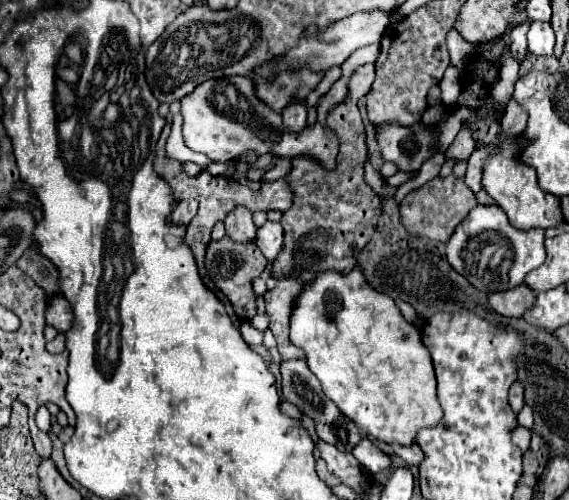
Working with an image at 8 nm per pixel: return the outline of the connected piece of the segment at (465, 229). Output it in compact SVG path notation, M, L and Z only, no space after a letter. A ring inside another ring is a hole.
M476 205L446 243L446 259L476 289L484 293L506 291L522 285L526 273L544 263L544 229L514 229L498 205ZM486 273L490 273L490 279L474 279L474 275Z

